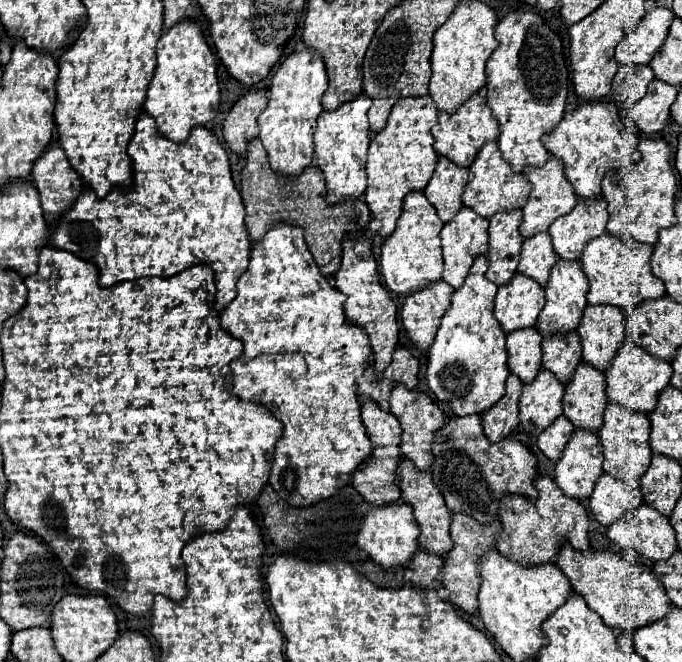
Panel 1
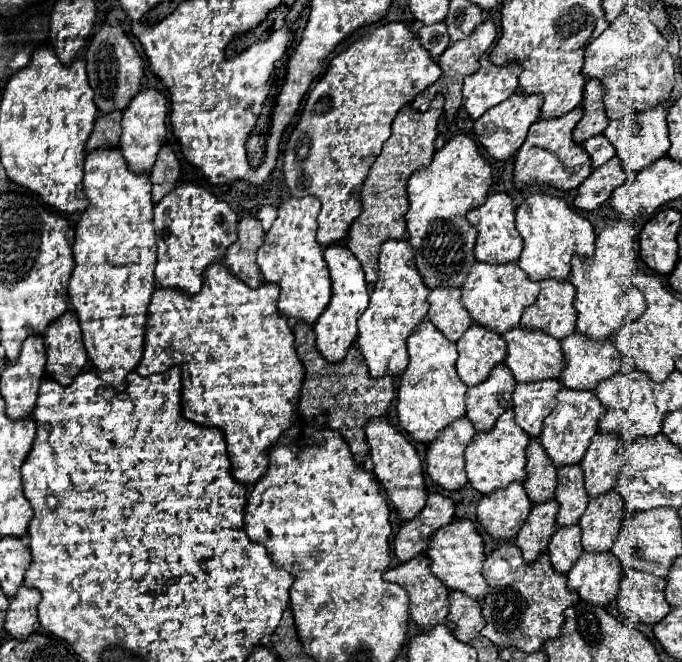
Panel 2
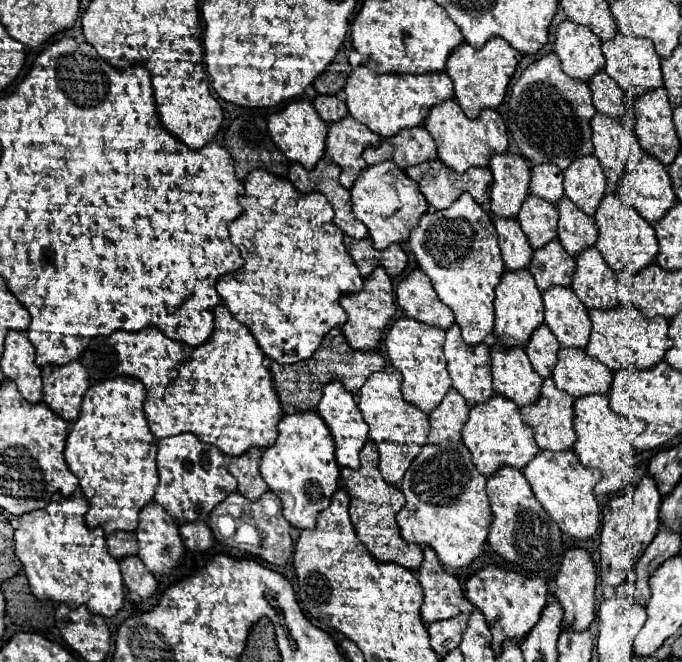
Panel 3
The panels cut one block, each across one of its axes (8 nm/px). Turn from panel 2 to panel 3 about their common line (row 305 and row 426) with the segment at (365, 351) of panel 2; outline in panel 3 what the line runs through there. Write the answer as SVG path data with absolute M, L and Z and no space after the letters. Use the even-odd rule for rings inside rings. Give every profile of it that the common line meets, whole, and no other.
M380 370L372 374L358 392L358 408L370 428L370 440L376 444L398 444L398 448L406 448L406 444L420 444L422 448L428 436L428 414L402 398L400 384L402 374L398 370Z

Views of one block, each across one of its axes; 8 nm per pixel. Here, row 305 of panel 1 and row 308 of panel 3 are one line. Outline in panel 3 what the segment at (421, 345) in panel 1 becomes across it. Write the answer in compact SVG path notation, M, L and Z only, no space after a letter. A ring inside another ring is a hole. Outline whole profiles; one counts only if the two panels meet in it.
M422 270L410 272L396 288L396 300L402 306L404 314L410 318L416 318L430 326L440 326L448 330L454 324L454 314L450 308L446 308L432 284L430 278Z

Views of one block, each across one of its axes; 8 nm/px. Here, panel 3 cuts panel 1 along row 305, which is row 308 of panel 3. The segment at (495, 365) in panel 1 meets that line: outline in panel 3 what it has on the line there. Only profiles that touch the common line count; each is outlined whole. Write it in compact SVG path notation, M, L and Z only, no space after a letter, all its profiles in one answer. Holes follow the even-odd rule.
M464 192L450 208L422 214L408 242L418 266L430 276L438 298L454 312L464 342L470 346L482 344L494 330L494 288L504 272L498 234L488 212Z

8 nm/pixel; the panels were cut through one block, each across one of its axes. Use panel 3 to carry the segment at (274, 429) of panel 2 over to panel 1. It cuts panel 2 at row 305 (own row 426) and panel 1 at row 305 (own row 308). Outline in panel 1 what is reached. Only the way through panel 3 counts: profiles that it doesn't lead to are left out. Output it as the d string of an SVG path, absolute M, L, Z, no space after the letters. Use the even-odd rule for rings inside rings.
M146 112L140 114L138 122L136 122L136 132L130 140L130 148L132 152L132 168L134 168L134 184L132 184L132 190L126 188L126 190L112 190L104 200L96 198L96 194L90 190L90 188L84 188L78 202L60 216L60 224L56 228L52 228L52 234L50 234L50 244L54 248L60 248L60 250L66 250L66 252L72 252L76 254L78 258L86 260L86 262L92 262L96 268L98 268L98 284L102 288L108 288L108 286L114 286L114 284L120 284L120 282L126 282L126 280L140 280L144 276L152 278L152 276L158 276L158 278L170 278L170 276L176 276L196 264L206 264L212 268L214 272L214 280L216 280L216 295L215 305L216 312L220 314L222 308L226 308L234 298L236 298L236 282L240 280L240 276L246 272L248 268L248 260L250 260L250 246L252 242L248 240L248 232L246 232L246 226L244 226L244 204L242 204L242 198L240 198L240 192L236 190L234 182L232 182L232 174L230 174L230 162L228 162L228 154L226 150L220 146L218 138L208 130L208 128L194 128L194 132L190 134L190 138L186 140L186 144L176 144L172 140L166 140L162 136L156 134L156 124L152 120L152 116L148 116Z

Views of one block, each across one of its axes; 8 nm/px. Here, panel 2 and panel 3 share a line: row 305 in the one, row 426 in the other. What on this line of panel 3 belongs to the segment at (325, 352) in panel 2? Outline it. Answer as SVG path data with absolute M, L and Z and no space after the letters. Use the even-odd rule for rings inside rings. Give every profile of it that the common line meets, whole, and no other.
M330 382L324 386L324 394L322 400L318 404L318 414L322 416L322 420L328 424L332 436L334 436L334 444L336 444L336 462L340 466L348 466L348 468L358 468L360 460L360 448L366 444L368 440L368 424L362 420L362 414L354 402L354 396L340 384L340 382Z

